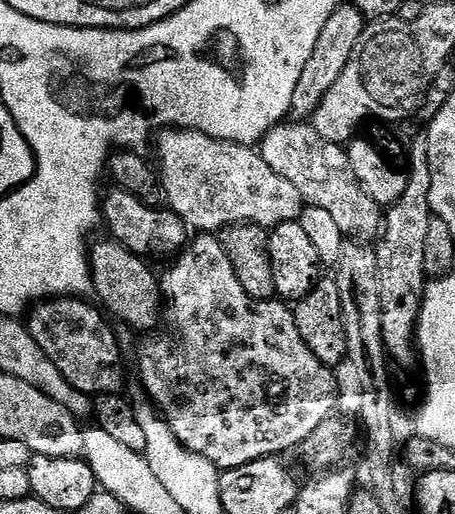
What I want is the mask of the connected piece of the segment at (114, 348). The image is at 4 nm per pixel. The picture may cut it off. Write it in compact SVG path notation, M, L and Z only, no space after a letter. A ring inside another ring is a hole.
M54 297L38 302L28 312L27 326L47 357L51 357L51 361L55 361L62 373L68 375L85 395L115 395L125 383L121 343L113 332L114 324L106 318L102 308L92 307L89 301L85 297Z

